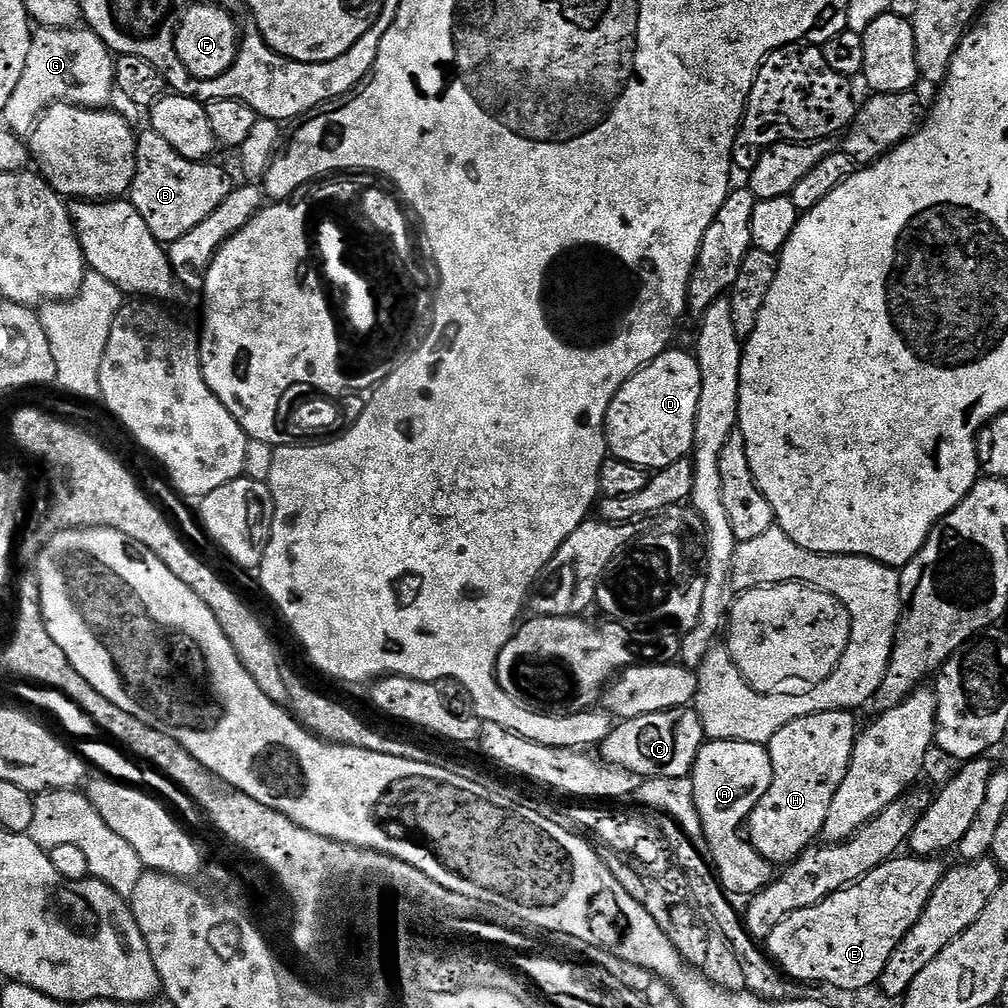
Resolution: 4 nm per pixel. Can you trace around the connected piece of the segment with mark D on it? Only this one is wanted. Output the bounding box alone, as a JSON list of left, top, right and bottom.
[604,350,702,470]

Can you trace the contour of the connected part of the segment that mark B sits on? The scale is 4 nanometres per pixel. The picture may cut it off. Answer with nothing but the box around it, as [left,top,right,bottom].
[127,130,234,244]

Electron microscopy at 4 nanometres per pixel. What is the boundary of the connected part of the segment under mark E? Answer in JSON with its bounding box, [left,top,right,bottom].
[767,854,946,993]

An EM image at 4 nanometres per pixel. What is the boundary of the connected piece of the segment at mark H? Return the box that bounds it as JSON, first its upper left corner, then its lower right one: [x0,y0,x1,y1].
[746,711,858,866]

